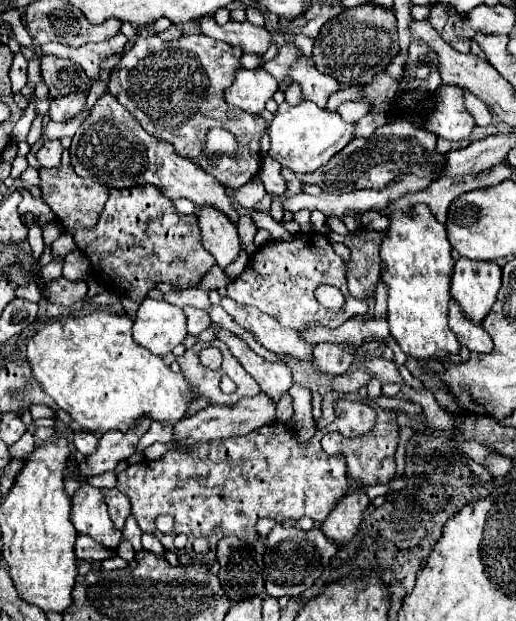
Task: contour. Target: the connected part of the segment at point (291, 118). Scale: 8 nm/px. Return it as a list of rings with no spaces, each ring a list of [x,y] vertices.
[[[303,100],[297,106],[283,102],[275,112],[269,130],[271,130],[269,156],[275,158],[281,166],[291,168],[295,174],[315,172],[319,166],[327,164],[339,150],[343,150],[353,140],[353,124],[343,122],[337,112],[319,108],[311,100]]]

